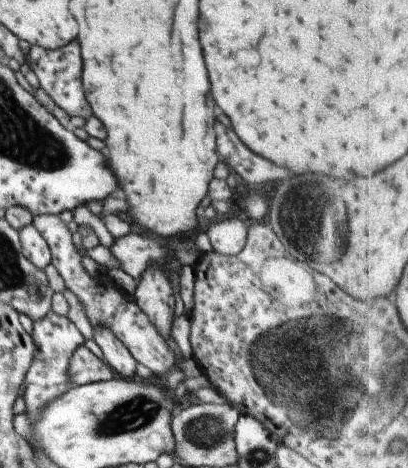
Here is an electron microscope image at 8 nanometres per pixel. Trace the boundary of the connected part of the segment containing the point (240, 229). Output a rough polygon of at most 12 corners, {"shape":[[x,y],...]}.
{"shape":[[238,218],[210,223],[205,233],[214,251],[242,250],[247,228]]}

